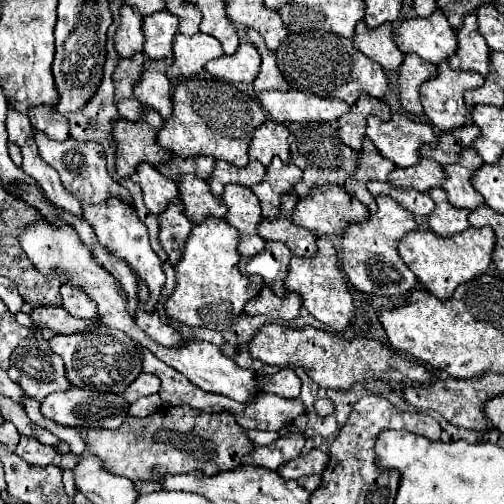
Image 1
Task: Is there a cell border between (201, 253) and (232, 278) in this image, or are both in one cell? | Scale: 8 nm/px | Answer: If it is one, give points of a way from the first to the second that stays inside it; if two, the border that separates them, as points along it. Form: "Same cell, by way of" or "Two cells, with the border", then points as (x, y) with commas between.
Same cell, by way of (213, 268)

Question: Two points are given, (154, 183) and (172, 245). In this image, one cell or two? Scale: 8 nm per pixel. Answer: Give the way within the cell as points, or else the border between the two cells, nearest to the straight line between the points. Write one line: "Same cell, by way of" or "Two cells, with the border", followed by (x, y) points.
Two cells, with the border (158, 217), (160, 217), (160, 214), (166, 212), (166, 210), (169, 207), (171, 207), (171, 205), (173, 205), (173, 203), (176, 200), (179, 199)

